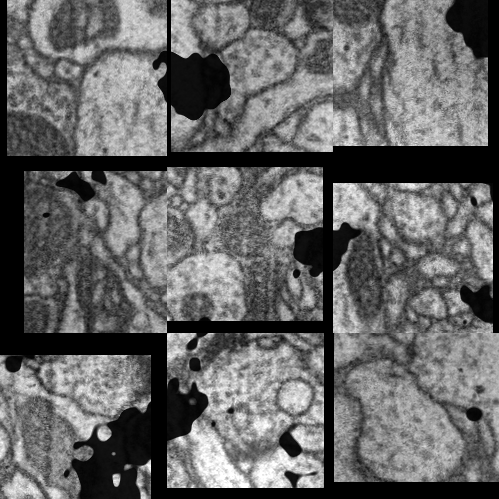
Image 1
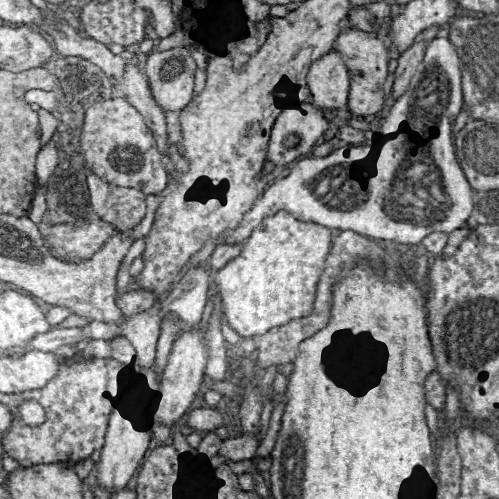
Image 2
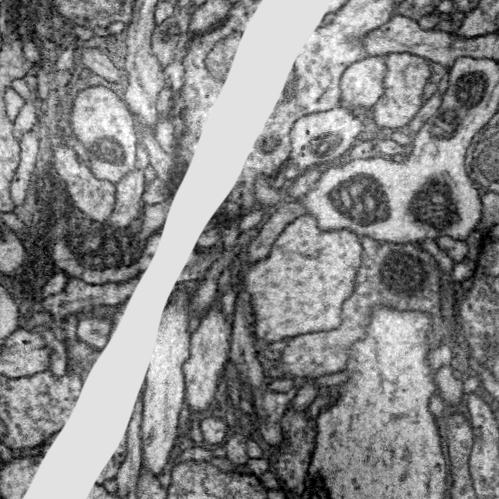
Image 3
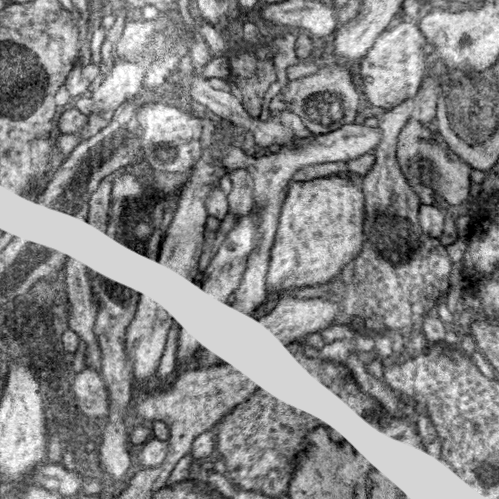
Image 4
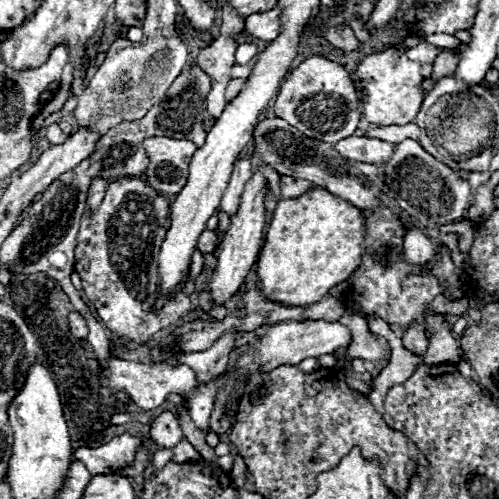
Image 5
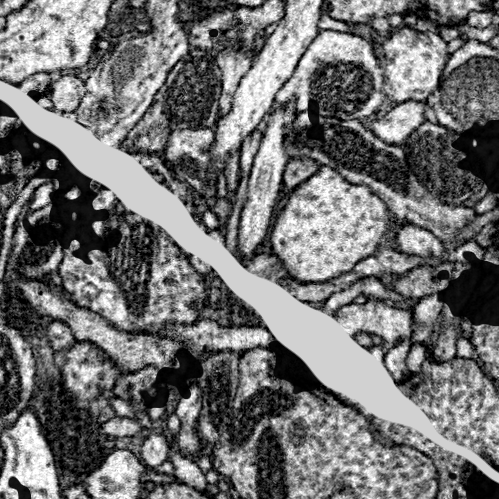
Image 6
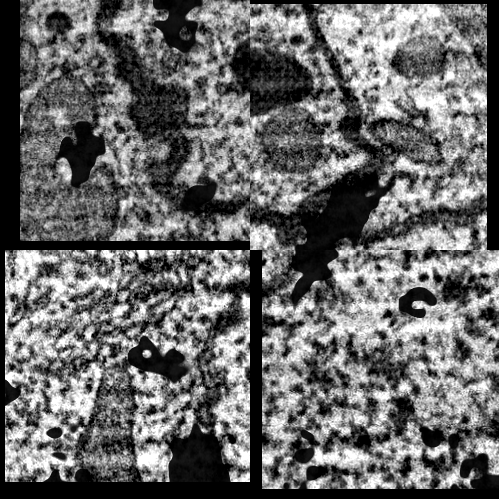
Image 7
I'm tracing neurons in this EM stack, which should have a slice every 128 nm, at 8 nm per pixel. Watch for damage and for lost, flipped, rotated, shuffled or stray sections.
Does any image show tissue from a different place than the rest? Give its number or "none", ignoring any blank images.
7

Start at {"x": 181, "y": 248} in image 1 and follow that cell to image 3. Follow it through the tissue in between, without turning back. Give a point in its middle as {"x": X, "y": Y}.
{"x": 165, "y": 37}

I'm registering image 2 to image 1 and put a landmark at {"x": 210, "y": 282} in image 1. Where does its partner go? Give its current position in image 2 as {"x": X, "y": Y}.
{"x": 111, "y": 128}

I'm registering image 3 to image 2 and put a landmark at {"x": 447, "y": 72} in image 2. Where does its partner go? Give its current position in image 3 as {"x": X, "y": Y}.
{"x": 481, "y": 89}

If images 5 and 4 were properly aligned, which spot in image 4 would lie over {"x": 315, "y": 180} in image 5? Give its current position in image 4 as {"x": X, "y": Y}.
{"x": 326, "y": 162}

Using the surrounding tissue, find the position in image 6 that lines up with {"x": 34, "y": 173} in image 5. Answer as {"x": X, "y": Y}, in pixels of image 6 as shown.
{"x": 21, "y": 192}

